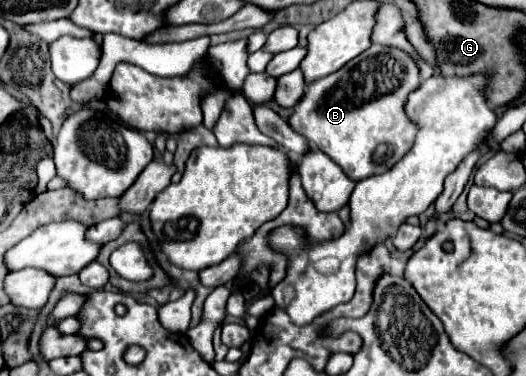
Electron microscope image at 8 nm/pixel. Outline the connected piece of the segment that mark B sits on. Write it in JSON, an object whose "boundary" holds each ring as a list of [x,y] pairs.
{"boundary":[[[372,44],[338,72],[312,82],[293,108],[290,126],[358,182],[390,170],[412,148],[416,126],[406,118],[404,102],[418,86],[418,68],[406,52]]]}

